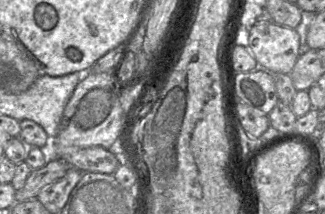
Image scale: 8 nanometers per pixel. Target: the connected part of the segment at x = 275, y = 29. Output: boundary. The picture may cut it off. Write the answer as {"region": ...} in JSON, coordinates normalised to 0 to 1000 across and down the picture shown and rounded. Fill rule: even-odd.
{"region":[[[806,103],[769,131],[763,224],[797,318],[892,350],[920,271],[923,182],[908,136]]]}

